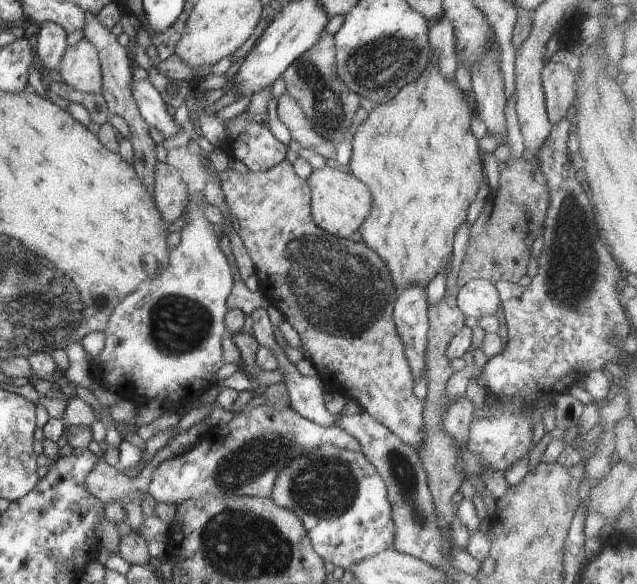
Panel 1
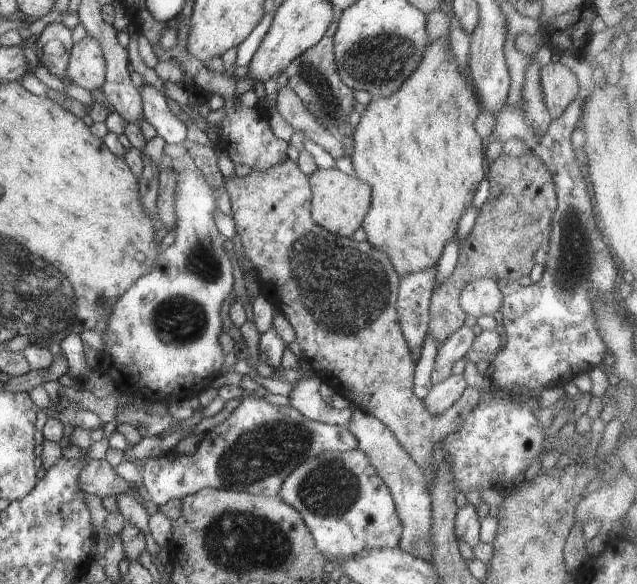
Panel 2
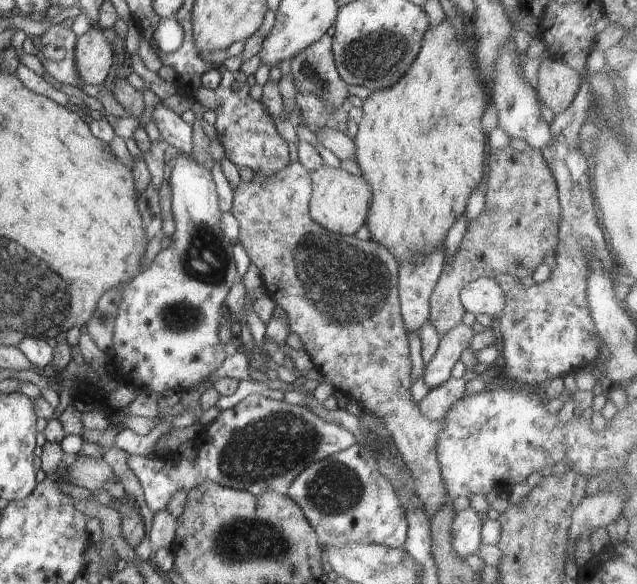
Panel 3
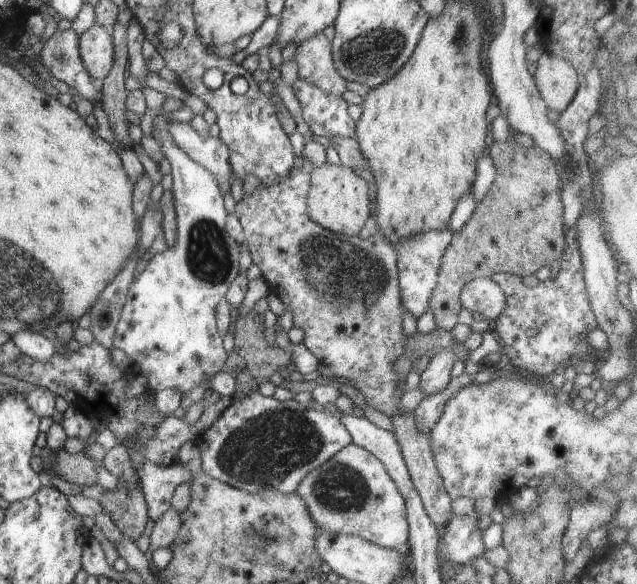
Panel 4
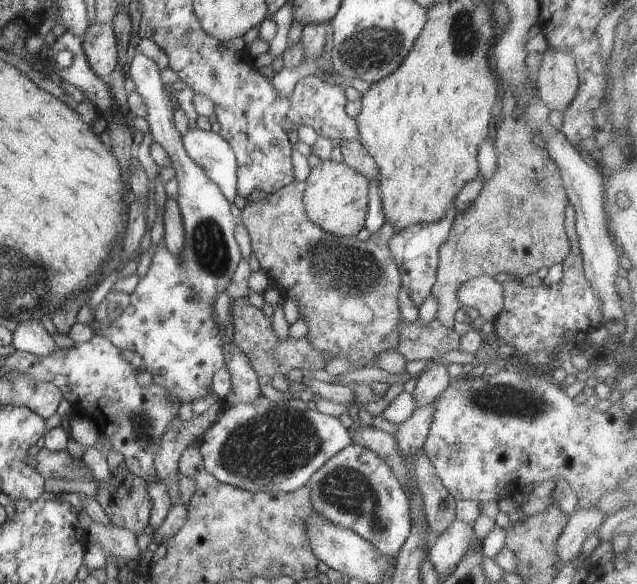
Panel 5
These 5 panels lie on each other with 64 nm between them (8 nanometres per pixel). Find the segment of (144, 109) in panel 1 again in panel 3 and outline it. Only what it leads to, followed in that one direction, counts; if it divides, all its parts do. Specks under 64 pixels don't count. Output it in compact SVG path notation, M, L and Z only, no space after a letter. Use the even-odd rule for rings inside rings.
M161 98L154 110L152 110L151 119L160 131L160 138L164 140L165 145L172 144L180 149L180 153L187 158L192 158L190 152L192 150L192 125L186 123L180 115L174 113L170 108L166 107Z

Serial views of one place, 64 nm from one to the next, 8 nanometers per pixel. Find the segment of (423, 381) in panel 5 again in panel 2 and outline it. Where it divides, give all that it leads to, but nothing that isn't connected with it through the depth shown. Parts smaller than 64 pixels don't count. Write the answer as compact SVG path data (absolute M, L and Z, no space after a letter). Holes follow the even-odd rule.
M464 325L460 330L448 337L444 344L438 349L435 357L433 372L431 374L431 382L439 383L447 377L452 366L460 358L466 358L466 352L473 348L476 335L472 327Z

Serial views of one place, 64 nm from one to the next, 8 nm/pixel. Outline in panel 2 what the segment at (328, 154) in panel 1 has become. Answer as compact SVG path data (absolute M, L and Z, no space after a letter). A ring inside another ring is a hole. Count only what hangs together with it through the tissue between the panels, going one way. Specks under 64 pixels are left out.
M288 86L278 91L276 101L278 114L292 126L294 132L302 132L305 140L312 140L320 148L324 148L334 159L344 156L343 140L328 132L309 112L308 107L298 98L298 95Z

